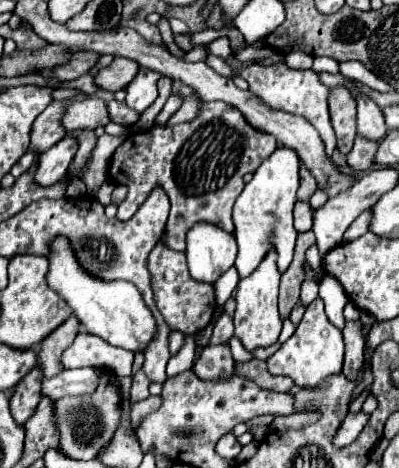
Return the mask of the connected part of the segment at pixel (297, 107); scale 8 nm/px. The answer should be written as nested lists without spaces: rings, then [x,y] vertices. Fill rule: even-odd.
[[[253,61],[253,63],[247,63],[243,67],[233,69],[233,73],[243,77],[249,83],[249,91],[257,93],[257,97],[261,97],[269,107],[281,109],[281,111],[287,111],[287,113],[295,113],[295,115],[303,115],[319,131],[319,135],[325,143],[325,151],[331,158],[336,148],[337,138],[333,133],[333,127],[331,127],[331,121],[329,121],[329,111],[327,111],[329,89],[319,83],[315,71],[311,71],[311,69],[291,69],[283,61],[267,65],[267,67]]]

